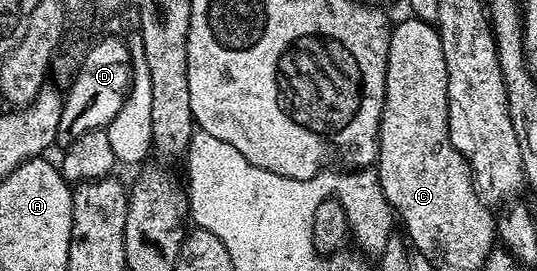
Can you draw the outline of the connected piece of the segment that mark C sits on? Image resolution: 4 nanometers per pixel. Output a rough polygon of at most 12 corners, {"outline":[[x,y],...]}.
{"outline":[[391,28],[374,170],[411,246],[485,207],[448,132],[439,30]]}

